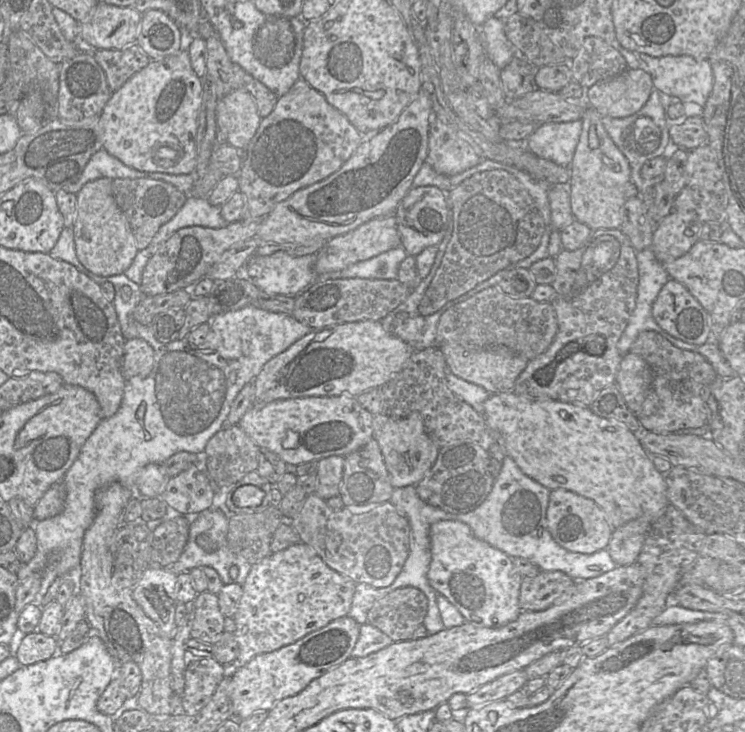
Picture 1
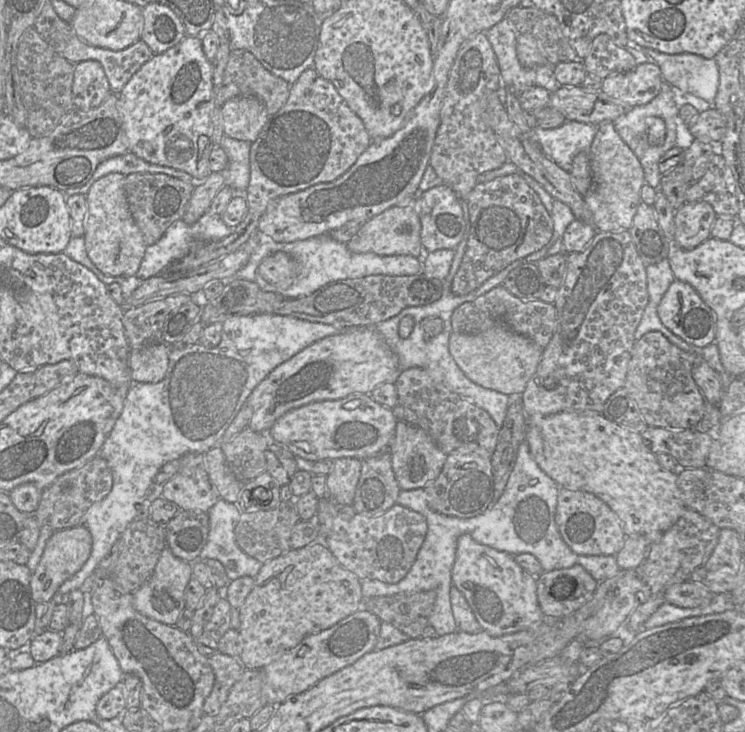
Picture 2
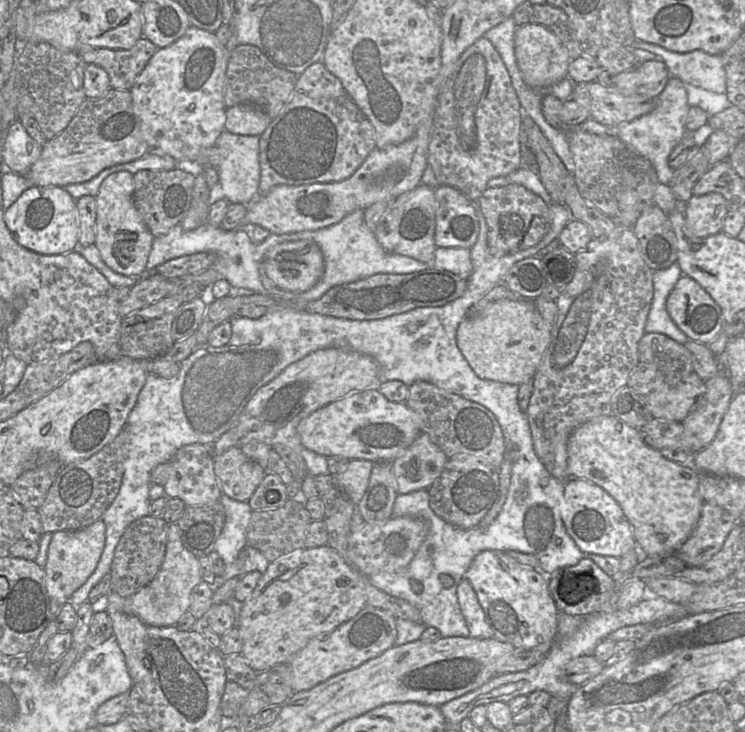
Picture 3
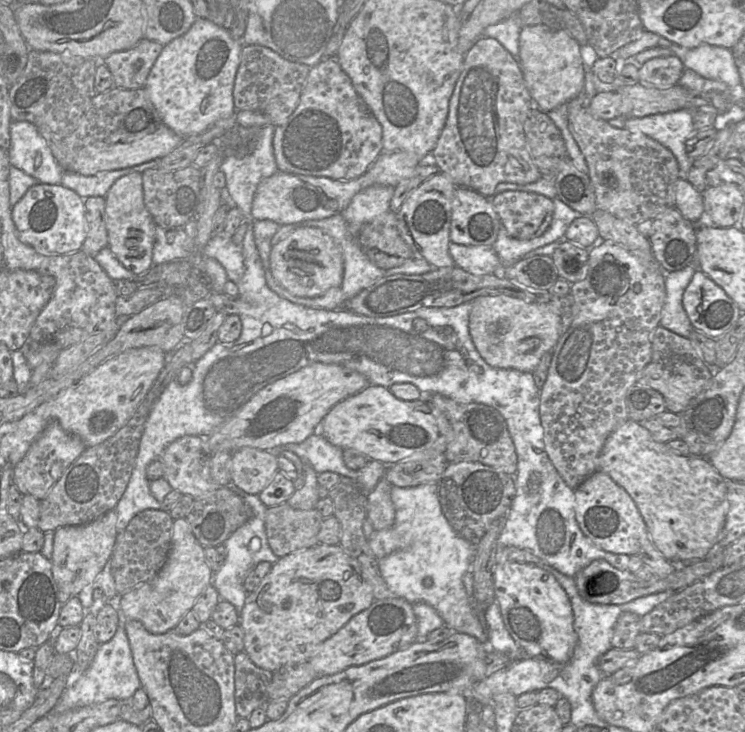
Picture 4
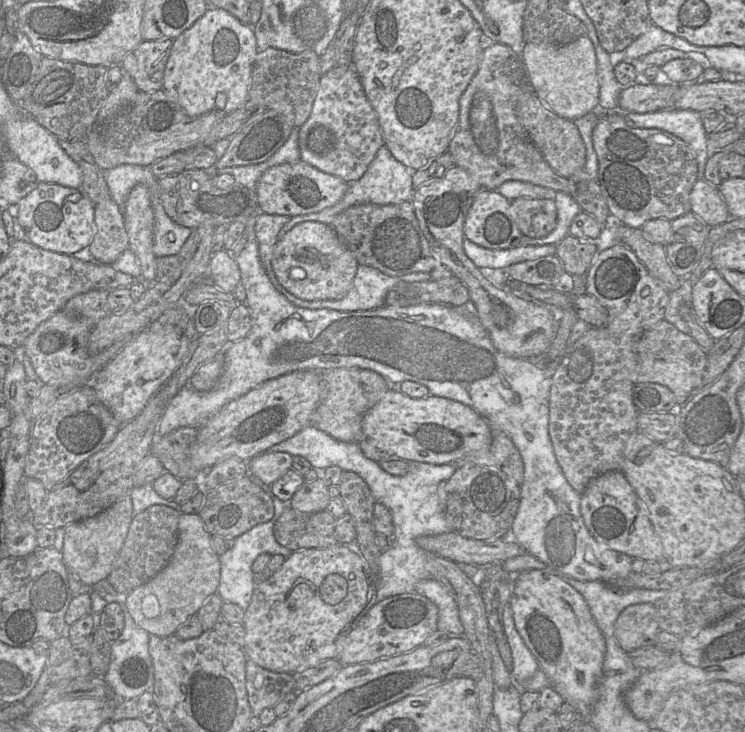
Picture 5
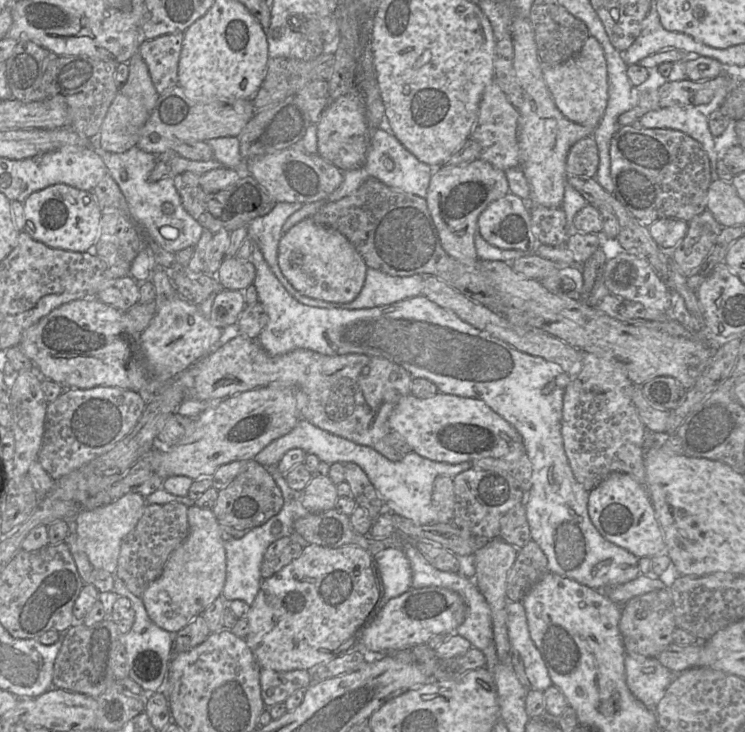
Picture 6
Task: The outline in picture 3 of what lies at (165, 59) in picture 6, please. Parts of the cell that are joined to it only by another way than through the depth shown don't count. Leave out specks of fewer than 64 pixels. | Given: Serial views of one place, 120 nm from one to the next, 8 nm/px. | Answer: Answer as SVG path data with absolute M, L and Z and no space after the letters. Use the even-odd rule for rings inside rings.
M141 37L130 49L81 48L77 53L87 64L102 67L109 75L110 86L113 89L130 91L136 78L145 68L158 48L147 38Z

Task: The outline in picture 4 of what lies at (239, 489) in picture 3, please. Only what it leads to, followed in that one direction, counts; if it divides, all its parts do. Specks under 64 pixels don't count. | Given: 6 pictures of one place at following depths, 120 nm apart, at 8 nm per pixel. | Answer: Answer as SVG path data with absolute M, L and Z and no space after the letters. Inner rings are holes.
M241 448L232 454L231 483L225 487L258 495L278 471L277 455L273 451Z

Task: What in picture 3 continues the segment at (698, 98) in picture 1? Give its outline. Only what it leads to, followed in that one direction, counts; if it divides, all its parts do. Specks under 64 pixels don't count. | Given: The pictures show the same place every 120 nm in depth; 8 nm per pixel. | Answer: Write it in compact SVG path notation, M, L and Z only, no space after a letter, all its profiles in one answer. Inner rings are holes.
M636 41L631 47L645 50L657 55L666 65L671 77L715 92L726 92L726 73L721 55L710 55L701 50L688 53L677 53L666 50L658 45Z

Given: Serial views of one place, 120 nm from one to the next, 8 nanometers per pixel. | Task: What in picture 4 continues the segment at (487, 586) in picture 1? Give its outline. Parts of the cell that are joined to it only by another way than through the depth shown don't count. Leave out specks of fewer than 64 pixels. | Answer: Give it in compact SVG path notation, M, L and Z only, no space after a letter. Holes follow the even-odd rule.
M514 561L497 563L493 579L495 601L499 605L504 625L522 648L524 657L567 662L573 655L578 635L574 630L571 602L557 579L533 564Z

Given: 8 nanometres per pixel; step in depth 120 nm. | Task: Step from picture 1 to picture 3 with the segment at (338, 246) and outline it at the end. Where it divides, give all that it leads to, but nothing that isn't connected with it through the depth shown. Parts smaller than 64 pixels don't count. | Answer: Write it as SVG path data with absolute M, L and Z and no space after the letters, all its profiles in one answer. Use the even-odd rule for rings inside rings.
M420 184L390 202L373 230L378 243L385 251L414 258L432 268L437 249L435 244L437 203L434 190L432 187Z

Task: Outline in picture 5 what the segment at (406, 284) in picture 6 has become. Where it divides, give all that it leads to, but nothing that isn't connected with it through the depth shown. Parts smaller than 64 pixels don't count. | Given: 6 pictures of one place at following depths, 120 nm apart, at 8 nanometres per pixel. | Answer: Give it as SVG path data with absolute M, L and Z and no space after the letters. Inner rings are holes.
M358 265L351 289L338 299L314 300L307 302L310 309L333 309L350 312L372 310L385 305L389 290L400 282L420 282L429 280L423 272L413 272L401 276L389 276L377 269Z

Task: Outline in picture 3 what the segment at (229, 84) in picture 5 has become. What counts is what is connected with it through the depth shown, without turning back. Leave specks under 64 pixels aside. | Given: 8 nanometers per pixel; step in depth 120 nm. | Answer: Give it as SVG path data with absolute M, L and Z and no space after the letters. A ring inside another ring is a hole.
M194 26L171 45L156 50L130 89L134 109L141 121L142 135L150 147L149 153L170 156L177 162L195 163L202 149L216 145L226 120L224 86L229 54L214 32Z

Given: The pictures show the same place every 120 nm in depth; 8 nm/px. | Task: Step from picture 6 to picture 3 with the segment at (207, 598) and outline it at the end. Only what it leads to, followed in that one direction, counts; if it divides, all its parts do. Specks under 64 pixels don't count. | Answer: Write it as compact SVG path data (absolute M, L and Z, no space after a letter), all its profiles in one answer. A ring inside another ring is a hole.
M171 523L164 560L158 573L149 584L125 599L125 612L149 626L174 626L188 610L192 591L201 581L198 558L184 547L177 523Z

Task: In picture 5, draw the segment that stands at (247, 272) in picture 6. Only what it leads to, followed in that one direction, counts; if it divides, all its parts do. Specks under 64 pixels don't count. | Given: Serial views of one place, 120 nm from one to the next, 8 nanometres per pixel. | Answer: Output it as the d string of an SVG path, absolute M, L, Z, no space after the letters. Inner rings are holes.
M226 250L212 254L209 270L211 282L224 292L233 292L241 282L241 272L235 257Z

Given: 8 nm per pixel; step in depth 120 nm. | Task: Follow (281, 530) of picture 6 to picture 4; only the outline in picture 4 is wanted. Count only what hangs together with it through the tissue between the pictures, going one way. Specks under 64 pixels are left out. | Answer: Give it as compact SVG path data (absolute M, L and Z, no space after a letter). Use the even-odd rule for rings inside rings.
M233 487L233 491L249 505L252 510L252 516L223 543L226 547L227 556L219 570L214 573L212 584L218 591L220 599L228 601L236 608L239 613L240 621L240 613L248 595L248 592L244 588L244 573L249 567L255 567L262 561L274 564L278 561L279 557L272 552L267 540L265 530L265 515L267 507L260 501L258 495L245 493L235 487ZM253 538L258 538L260 541L260 548L257 551L249 550L249 543Z

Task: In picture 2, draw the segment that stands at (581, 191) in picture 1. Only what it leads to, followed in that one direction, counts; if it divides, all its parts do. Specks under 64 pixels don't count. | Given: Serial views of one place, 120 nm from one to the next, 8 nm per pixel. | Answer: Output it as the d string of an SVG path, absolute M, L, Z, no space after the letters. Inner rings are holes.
M603 122L597 126L597 132L588 150L592 187L584 195L584 201L592 213L592 225L597 231L629 230L637 212L641 187L644 184L644 172L640 161L623 141L613 122Z

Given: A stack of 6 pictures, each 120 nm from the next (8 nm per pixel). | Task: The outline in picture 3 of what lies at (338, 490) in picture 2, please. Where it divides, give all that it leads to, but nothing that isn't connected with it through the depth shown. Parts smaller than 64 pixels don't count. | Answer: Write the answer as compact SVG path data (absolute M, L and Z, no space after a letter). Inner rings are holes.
M350 460L346 469L334 476L334 485L340 488L354 505L363 497L374 463L367 460Z

